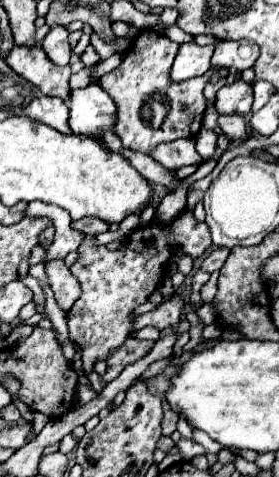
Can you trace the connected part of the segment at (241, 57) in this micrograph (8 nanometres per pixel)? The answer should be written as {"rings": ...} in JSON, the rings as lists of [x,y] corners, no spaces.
{"rings":[[[199,35],[195,38],[195,44],[207,46],[215,44],[215,52],[211,56],[211,66],[213,68],[235,68],[235,70],[245,70],[251,68],[259,56],[259,46],[255,42],[227,42],[227,40],[217,40],[207,35]]]}

